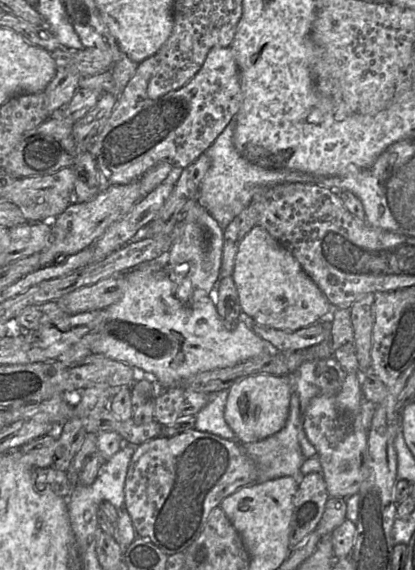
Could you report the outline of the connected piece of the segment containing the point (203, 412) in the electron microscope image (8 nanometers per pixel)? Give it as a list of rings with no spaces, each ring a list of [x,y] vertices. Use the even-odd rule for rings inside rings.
[[[229,388],[211,394],[208,403],[195,415],[194,427],[225,439],[236,439],[236,435],[225,420],[225,406]]]

